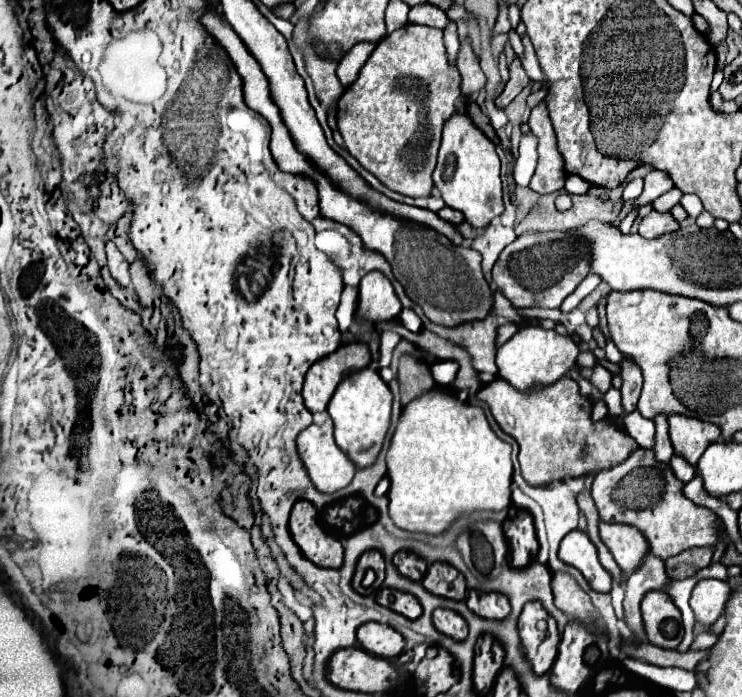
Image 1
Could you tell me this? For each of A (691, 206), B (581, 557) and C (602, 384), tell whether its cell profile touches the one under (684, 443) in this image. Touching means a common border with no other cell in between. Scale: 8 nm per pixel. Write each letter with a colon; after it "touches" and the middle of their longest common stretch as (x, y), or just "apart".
A: apart
B: apart
C: apart

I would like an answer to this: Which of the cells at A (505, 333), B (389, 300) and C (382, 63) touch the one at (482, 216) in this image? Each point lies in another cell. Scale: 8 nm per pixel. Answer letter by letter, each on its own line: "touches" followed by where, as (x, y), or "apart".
A: apart
B: apart
C: touches (437, 152)

